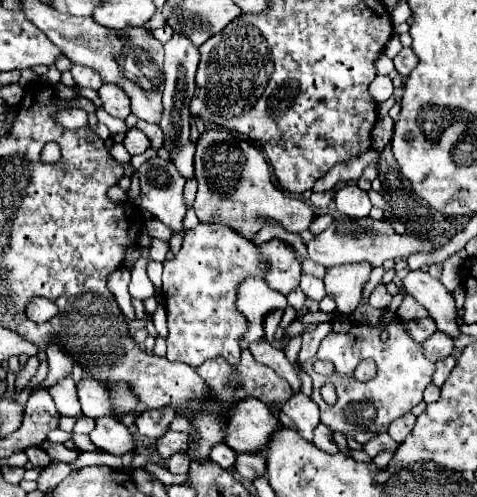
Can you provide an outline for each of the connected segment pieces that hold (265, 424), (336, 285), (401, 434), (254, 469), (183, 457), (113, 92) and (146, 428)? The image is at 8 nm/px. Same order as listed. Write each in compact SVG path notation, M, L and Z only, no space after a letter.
M256 398L236 402L226 412L226 424L228 432L224 436L224 444L234 452L264 452L270 436L282 428L268 406Z
M368 262L342 264L326 270L326 294L336 300L340 314L350 314L356 310L362 298L362 288L370 278L370 270L372 266Z
M404 414L402 418L394 420L394 422L390 424L390 428L388 428L388 434L392 436L392 440L402 442L402 440L412 432L412 428L414 428L414 420L416 420L414 414Z
M238 454L234 468L242 478L254 480L266 472L266 456L264 454Z
M178 452L176 456L168 458L168 470L172 474L186 474L190 468L190 456L188 452Z
M104 84L100 90L100 100L102 100L102 106L104 110L114 116L114 118L126 118L130 114L130 100L126 96L126 92L120 88L120 86L114 86L114 84Z
M172 408L144 412L144 414L140 414L140 418L136 418L138 432L142 436L146 436L146 438L160 438L168 430L168 426L174 420L174 416L176 416L176 412Z

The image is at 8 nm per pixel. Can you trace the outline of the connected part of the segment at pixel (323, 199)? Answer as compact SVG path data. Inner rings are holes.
M332 192L312 194L312 196L310 196L310 202L312 202L312 206L314 206L314 208L324 210L324 208L328 208L328 206L330 206L330 202L332 202Z

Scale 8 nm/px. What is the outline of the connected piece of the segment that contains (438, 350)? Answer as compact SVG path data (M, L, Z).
M434 332L424 344L424 352L428 356L428 360L432 362L438 362L442 358L446 358L448 354L452 354L454 350L454 340L450 336L444 336L444 332Z

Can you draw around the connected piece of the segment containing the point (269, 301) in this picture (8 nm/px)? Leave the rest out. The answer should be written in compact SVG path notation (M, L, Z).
M264 274L246 276L238 288L236 308L240 308L240 314L248 320L248 332L242 336L242 342L252 344L264 338L264 318L272 310L286 308L286 296L272 290Z

